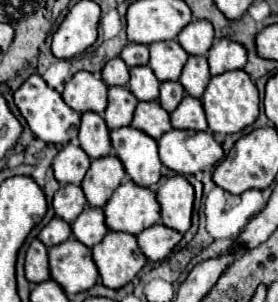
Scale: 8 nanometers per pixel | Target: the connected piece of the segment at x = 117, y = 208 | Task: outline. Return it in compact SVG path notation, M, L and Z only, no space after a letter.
M124 180L104 206L106 226L114 232L140 234L144 228L160 222L160 202L156 192Z

